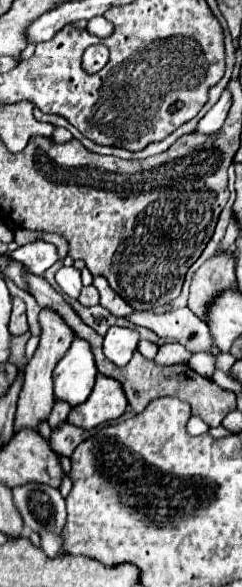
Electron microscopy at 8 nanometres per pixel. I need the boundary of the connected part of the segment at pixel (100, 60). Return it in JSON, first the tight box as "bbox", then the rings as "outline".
{"bbox":[82,44,109,74],"outline":[[[103,44],[91,46],[82,57],[82,67],[87,74],[99,72],[109,62],[109,50]]]}

